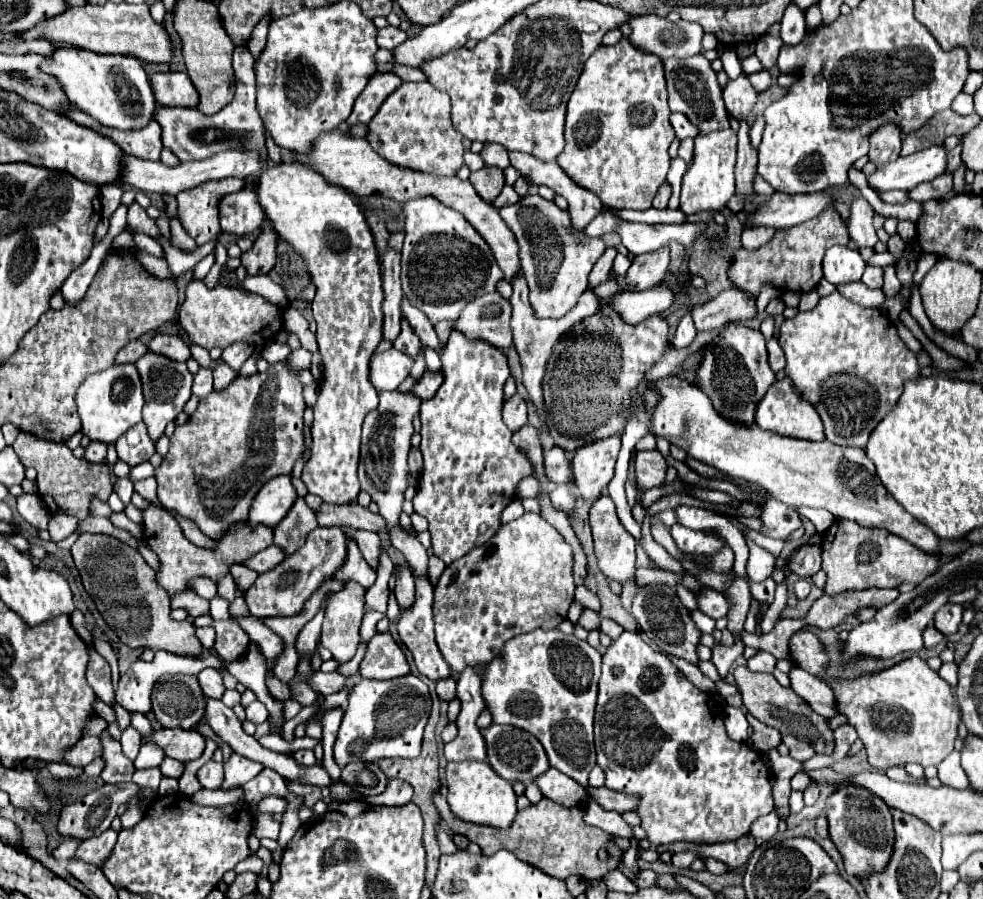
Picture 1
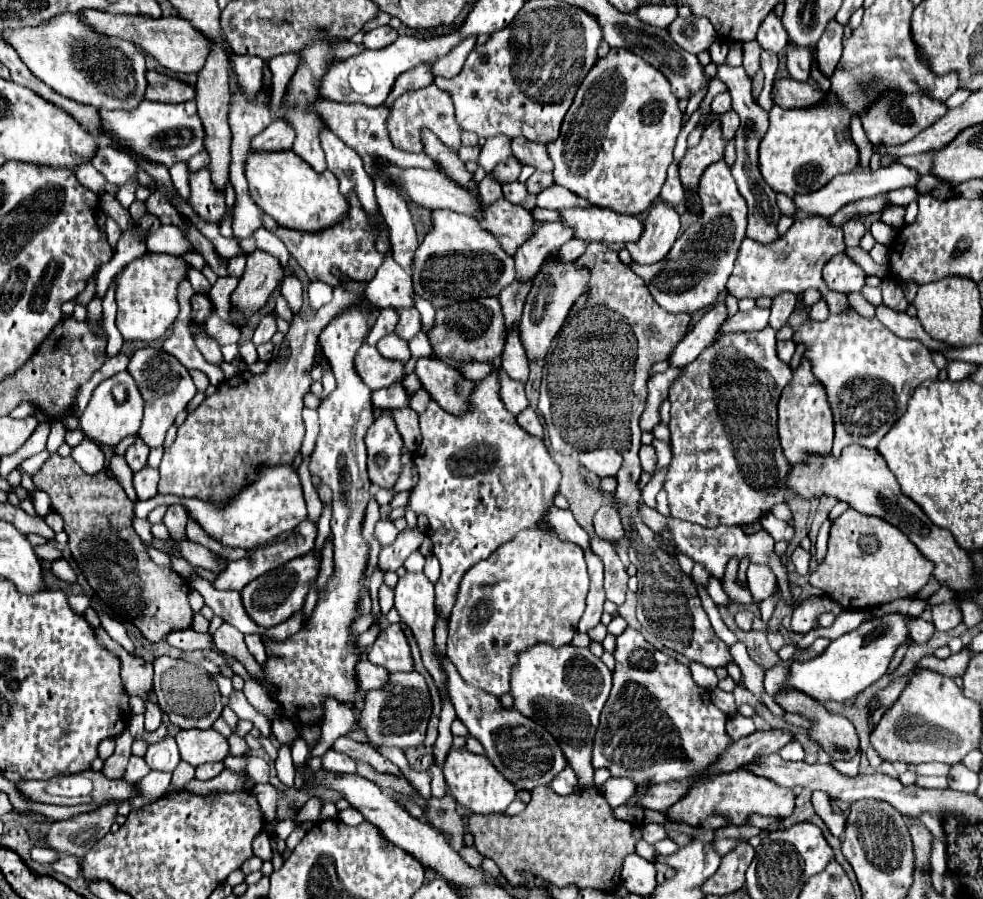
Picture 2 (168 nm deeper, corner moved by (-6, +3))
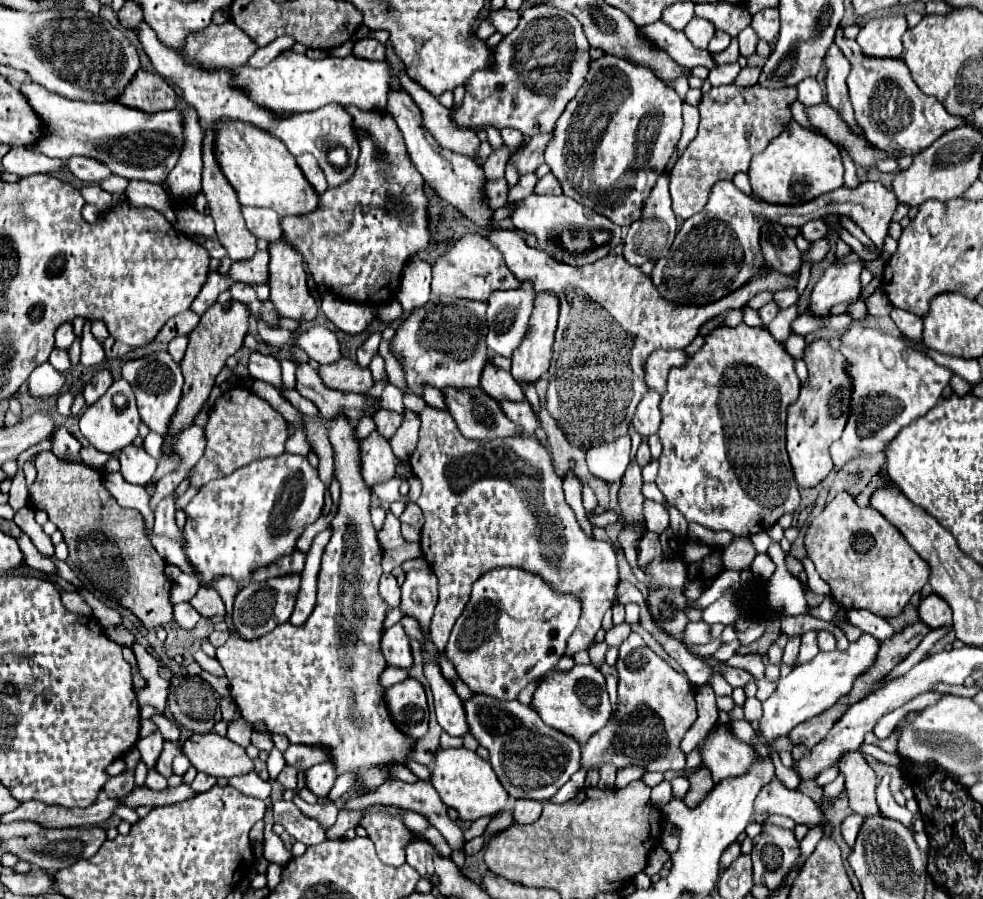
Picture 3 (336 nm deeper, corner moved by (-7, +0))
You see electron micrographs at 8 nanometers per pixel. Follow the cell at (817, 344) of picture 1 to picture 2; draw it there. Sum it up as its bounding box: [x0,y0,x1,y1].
[793,307,939,455]

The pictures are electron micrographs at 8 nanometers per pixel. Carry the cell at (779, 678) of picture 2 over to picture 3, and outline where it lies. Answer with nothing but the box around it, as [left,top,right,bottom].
[756,680,776,702]

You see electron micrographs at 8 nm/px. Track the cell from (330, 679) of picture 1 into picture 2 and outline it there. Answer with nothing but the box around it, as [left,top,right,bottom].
[355,659,387,693]

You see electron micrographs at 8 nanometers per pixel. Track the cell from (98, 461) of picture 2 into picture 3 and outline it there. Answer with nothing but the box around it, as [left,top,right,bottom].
[52,428,80,458]

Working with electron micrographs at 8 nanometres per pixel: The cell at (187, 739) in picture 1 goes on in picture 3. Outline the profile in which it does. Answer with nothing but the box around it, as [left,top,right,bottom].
[184,732,254,778]

